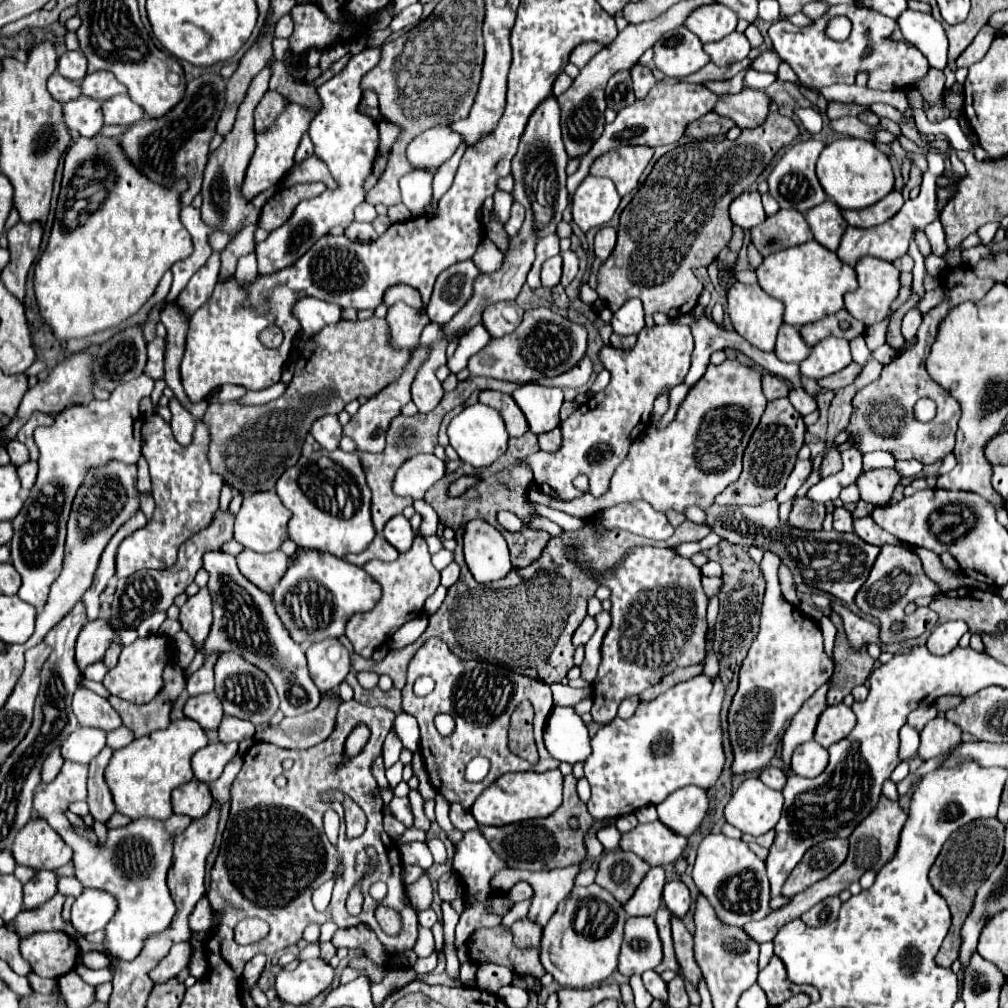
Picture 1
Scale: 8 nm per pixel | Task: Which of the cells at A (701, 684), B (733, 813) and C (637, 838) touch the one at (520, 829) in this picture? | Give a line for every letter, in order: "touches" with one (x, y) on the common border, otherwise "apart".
A: touches (589, 812)
B: apart
C: apart

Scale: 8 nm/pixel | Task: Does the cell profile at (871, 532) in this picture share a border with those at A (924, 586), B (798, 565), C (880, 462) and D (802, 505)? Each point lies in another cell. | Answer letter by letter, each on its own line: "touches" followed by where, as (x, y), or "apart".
A: touches (891, 544)
B: touches (865, 540)
C: apart
D: apart

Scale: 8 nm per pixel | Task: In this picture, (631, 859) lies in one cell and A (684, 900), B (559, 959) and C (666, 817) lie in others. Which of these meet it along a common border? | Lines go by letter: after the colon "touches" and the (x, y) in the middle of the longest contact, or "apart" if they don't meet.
A: apart
B: touches (609, 892)
C: apart

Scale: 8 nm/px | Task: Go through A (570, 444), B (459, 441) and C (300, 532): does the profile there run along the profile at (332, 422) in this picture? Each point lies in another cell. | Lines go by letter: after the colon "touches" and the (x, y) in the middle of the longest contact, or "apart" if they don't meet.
A: apart
B: apart
C: touches (329, 450)

